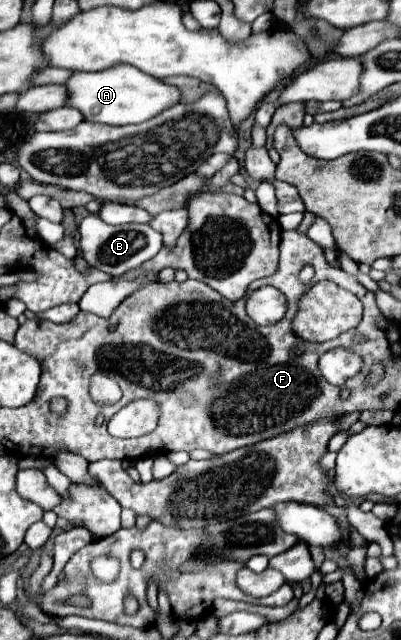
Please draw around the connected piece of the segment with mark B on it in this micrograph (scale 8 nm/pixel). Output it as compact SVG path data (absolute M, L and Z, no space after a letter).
M96 214L86 216L80 226L80 250L84 260L92 266L98 268L110 276L122 276L124 272L138 268L146 260L154 258L158 250L162 248L162 236L152 230L148 224L122 224L122 226L110 226L102 222Z

